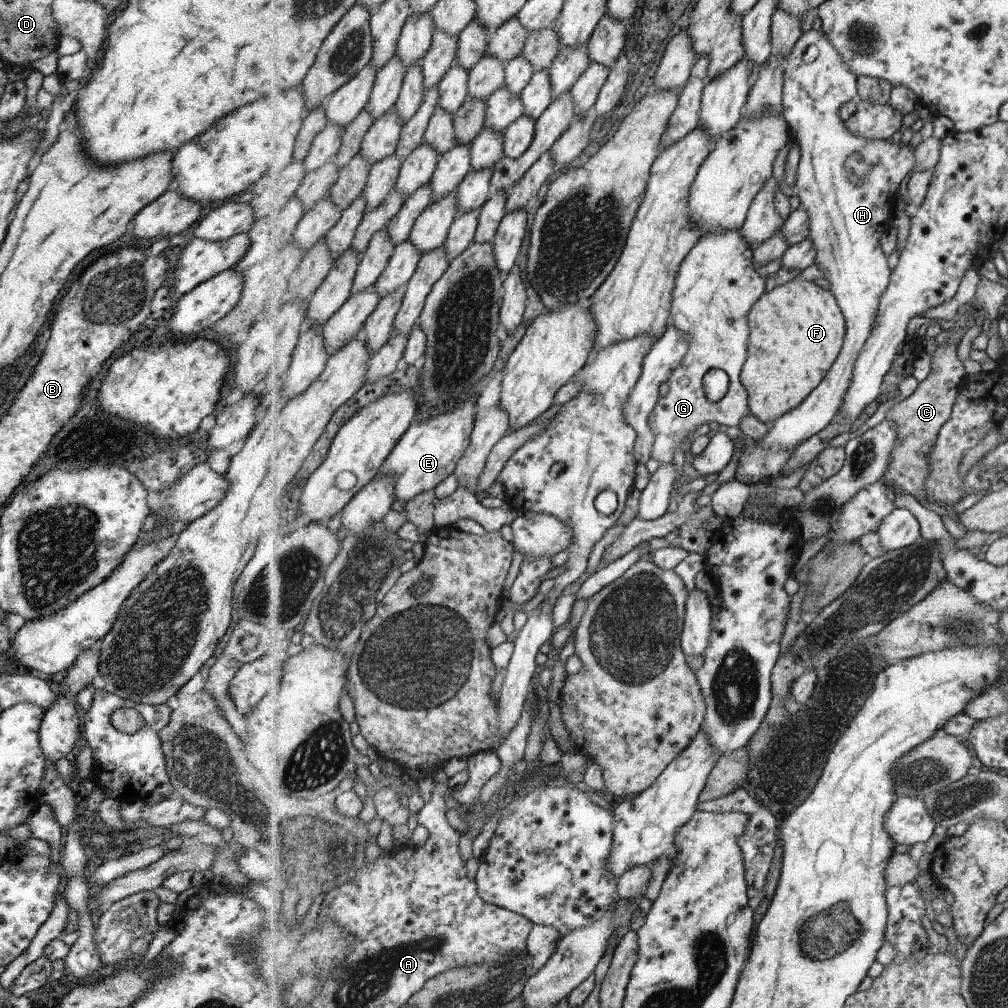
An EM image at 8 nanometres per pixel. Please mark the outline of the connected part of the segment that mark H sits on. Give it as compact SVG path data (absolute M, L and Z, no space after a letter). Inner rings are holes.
M810 29L797 41L791 54L787 56L781 112L789 123L791 137L796 139L802 150L796 182L796 196L799 206L807 211L810 218L810 239L817 251L816 264L824 273L823 278L830 283L829 290L836 296L841 310L844 312L847 332L839 358L819 386L801 406L770 424L767 434L762 439L756 440L764 447L775 447L780 451L799 448L805 441L827 428L842 409L852 383L856 362L876 327L880 302L892 279L889 260L881 248L883 226L893 220L893 210L899 188L901 188L903 180L911 172L913 173L916 167L916 149L909 146L908 143L893 142L891 139L866 139L864 136L857 136L846 127L846 122L840 117L840 108L853 100L857 100L857 75L847 63L844 63L842 54L826 37L822 29ZM811 44L817 46L819 54L814 61L807 63L803 60L803 56ZM859 151L863 154L865 162L871 163L873 170L862 185L854 185L847 174L846 162L849 156Z

